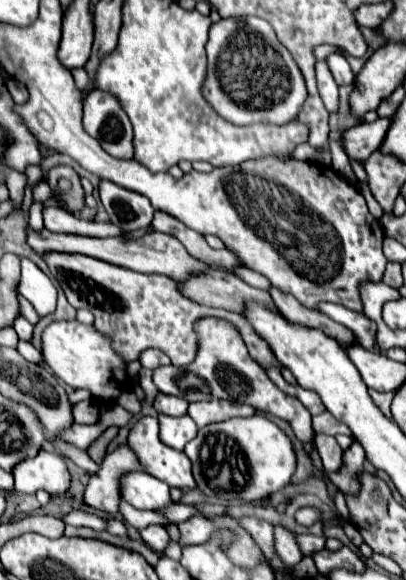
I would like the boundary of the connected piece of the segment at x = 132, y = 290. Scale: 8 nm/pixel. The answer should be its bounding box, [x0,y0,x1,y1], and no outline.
[42,251,278,369]

